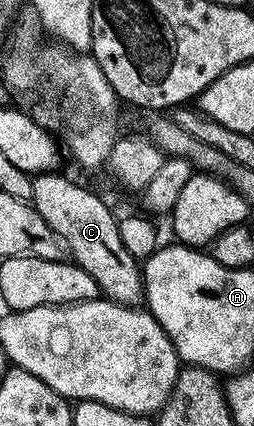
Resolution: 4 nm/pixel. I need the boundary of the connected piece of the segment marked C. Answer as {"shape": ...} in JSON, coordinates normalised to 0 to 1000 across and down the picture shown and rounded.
{"shape":[[[157,406],[126,425],[122,479],[146,500],[213,538],[213,547],[252,566],[252,577],[268,585],[280,615],[307,620],[386,669],[386,678],[445,711],[476,711],[484,721],[551,721],[571,709],[567,660],[559,653],[559,627],[535,606],[480,575],[480,552],[461,507],[441,507],[441,495],[358,448],[346,439],[327,439],[315,430],[295,430],[283,420],[264,420],[240,406]]]}

